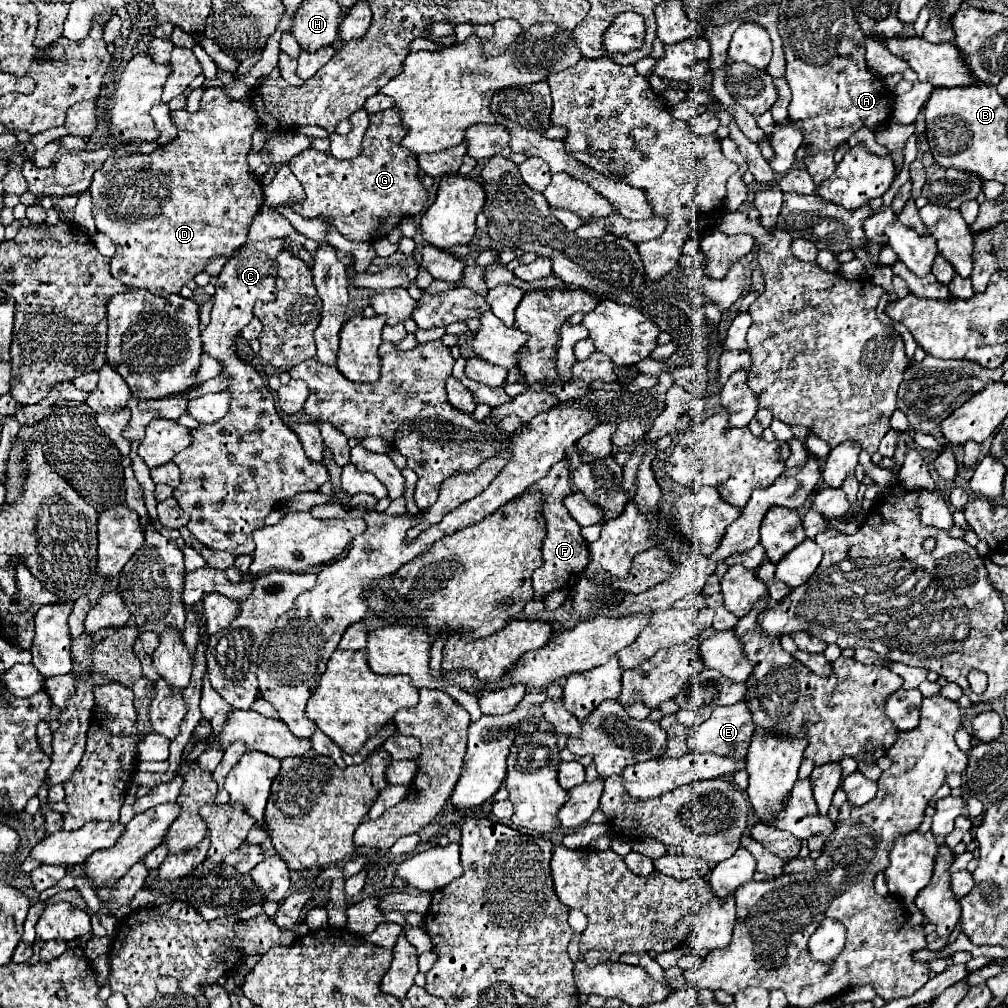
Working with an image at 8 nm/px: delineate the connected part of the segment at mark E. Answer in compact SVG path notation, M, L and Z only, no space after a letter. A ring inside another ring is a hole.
M740 700L732 706L718 706L714 708L712 716L698 728L690 728L688 732L688 750L698 750L698 752L714 752L720 756L732 756L732 758L744 758L752 740L754 732L752 724L752 714L748 712L748 702Z

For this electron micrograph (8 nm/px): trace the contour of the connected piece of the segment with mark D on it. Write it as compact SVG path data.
M212 86L202 94L202 108L198 112L190 114L178 110L172 112L172 120L178 128L178 138L158 146L152 154L108 158L90 186L96 228L98 232L108 234L116 246L116 254L110 260L112 276L126 286L144 288L154 296L180 294L182 286L206 270L208 260L232 254L240 248L264 202L262 184L250 174L246 158L252 144L252 132L260 126L248 96L234 100L222 86Z

